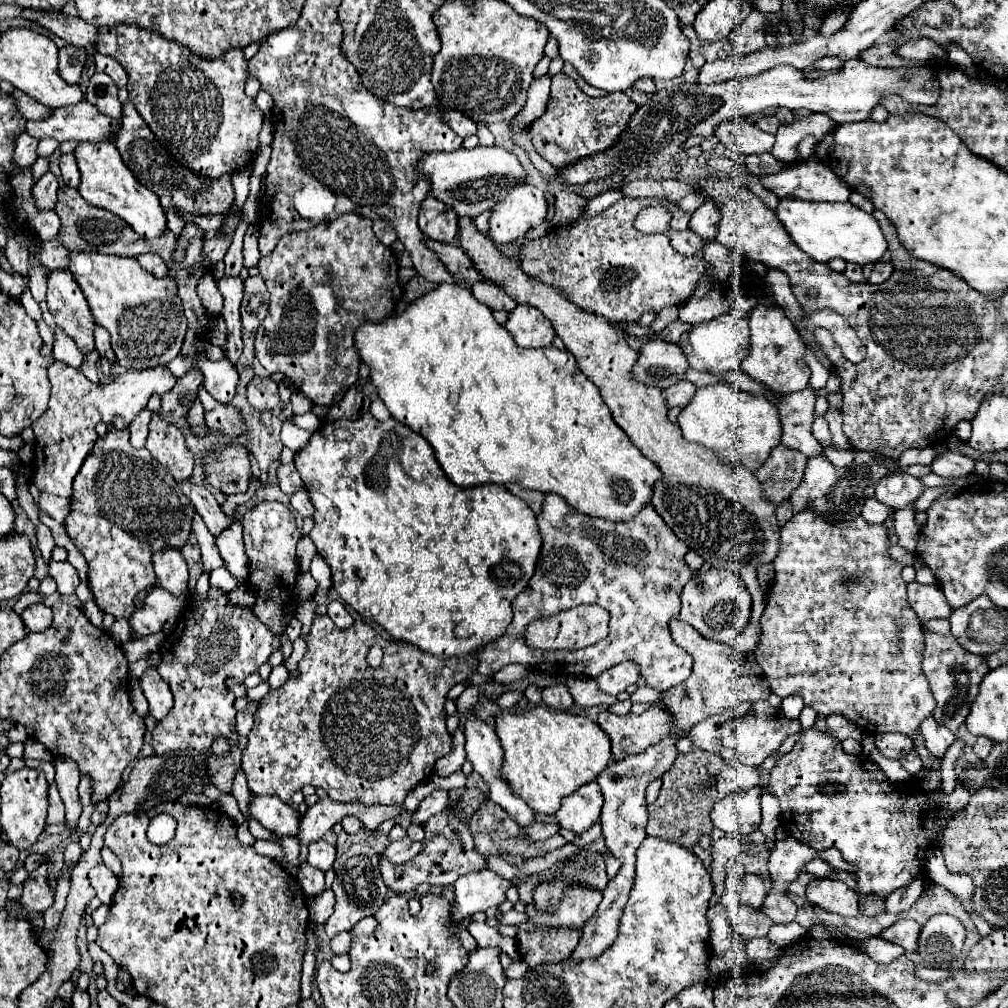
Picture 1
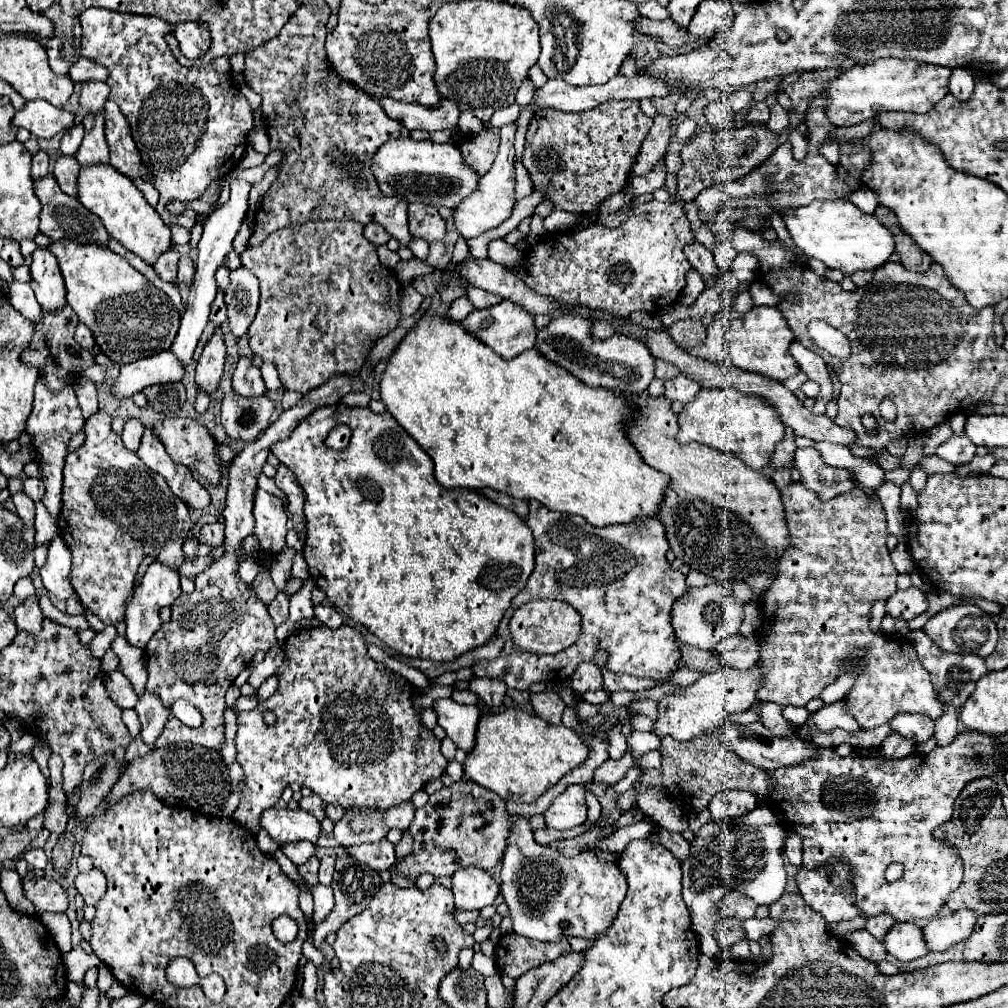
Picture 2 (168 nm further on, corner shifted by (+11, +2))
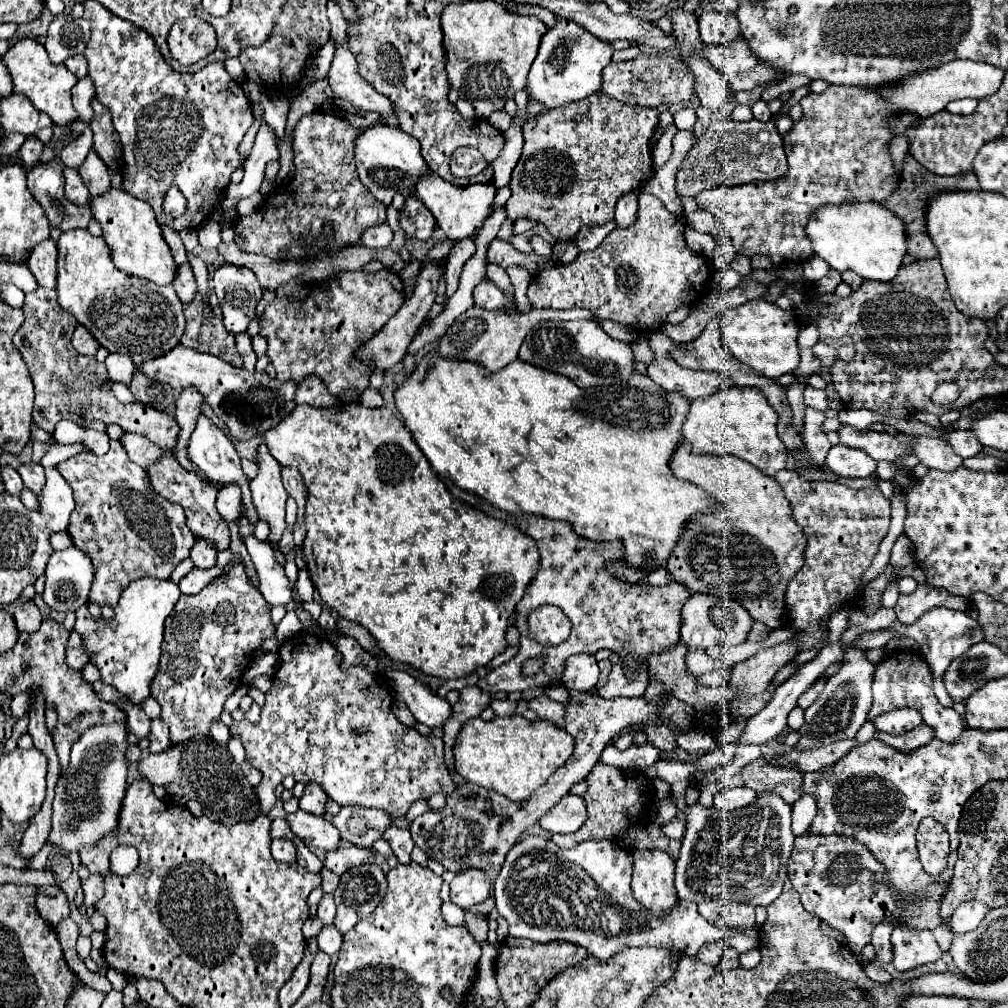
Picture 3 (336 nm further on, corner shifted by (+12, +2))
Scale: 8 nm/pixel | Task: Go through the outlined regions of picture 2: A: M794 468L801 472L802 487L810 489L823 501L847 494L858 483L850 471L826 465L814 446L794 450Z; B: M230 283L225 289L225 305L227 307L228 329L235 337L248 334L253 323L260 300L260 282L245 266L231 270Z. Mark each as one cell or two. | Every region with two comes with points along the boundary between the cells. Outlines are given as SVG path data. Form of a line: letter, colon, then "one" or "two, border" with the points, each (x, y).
A: one
B: one

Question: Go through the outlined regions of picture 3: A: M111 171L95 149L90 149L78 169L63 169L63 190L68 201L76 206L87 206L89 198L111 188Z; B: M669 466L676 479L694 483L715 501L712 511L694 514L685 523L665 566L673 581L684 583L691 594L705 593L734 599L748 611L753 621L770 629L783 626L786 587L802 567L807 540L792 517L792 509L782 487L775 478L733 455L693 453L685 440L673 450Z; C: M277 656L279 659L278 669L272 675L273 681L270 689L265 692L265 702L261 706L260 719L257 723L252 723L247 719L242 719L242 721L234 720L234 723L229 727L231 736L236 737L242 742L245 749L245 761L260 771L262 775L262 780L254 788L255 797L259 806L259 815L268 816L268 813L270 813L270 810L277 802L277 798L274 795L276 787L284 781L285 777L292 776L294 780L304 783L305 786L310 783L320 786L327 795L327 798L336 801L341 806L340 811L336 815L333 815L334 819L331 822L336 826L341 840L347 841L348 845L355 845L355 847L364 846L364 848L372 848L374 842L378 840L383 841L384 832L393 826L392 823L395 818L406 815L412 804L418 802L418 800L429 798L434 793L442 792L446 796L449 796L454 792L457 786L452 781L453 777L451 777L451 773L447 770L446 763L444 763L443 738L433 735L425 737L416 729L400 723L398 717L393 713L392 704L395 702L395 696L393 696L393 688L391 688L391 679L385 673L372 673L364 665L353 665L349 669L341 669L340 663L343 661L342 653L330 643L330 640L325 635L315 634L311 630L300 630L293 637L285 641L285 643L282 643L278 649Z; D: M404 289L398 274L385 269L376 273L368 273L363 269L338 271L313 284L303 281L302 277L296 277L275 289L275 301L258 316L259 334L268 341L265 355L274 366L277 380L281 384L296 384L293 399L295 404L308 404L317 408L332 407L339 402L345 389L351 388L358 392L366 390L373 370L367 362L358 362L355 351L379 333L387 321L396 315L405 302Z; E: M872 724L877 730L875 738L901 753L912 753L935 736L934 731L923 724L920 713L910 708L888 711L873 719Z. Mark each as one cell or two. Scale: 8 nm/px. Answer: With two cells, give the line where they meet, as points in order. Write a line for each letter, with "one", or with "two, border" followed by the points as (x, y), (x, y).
A: two, border (78, 169), (79, 177), (91, 196)
B: one
C: two, border (341, 806), (350, 804), (374, 806), (382, 808), (394, 818)
D: two, border (296, 385), (308, 376), (313, 375), (319, 378), (325, 388), (338, 398)
E: two, border (923, 724), (908, 730), (904, 734), (890, 734), (877, 731)

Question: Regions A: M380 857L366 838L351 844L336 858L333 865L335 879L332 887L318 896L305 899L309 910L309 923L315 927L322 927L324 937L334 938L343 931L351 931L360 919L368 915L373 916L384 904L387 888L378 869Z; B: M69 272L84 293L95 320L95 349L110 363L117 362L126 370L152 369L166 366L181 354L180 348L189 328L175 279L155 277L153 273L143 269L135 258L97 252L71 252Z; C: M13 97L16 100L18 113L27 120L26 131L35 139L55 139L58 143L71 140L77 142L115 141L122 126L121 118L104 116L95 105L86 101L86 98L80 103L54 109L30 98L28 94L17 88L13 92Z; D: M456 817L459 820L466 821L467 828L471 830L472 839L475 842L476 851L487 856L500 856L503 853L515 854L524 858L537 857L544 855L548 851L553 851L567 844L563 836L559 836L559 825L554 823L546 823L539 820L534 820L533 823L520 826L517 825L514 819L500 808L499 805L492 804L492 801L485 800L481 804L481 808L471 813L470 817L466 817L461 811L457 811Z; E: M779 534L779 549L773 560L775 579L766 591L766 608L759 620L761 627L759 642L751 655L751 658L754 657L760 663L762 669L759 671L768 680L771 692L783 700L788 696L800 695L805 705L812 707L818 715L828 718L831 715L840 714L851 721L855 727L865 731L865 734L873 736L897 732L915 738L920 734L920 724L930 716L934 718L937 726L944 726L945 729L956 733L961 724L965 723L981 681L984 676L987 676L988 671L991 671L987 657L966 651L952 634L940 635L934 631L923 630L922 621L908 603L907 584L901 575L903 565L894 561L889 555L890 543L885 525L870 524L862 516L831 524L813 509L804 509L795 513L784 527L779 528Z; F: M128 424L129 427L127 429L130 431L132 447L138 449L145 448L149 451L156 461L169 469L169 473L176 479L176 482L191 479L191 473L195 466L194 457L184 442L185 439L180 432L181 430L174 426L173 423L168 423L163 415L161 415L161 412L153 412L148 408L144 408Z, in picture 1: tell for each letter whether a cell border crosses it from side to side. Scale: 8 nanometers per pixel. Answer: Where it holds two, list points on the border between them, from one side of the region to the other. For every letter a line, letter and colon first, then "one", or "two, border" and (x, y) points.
A: two, border (331, 887), (334, 895), (332, 912), (322, 926)
B: two, border (97, 326), (102, 326), (108, 333), (111, 349), (117, 361)
C: two, border (54, 109), (46, 118), (27, 121)
D: two, border (521, 826), (521, 831), (532, 840), (545, 841), (551, 835), (557, 835)
E: two, border (924, 630), (921, 670), (931, 695), (935, 700), (935, 707), (931, 715)
F: two, border (153, 412), (147, 425), (148, 431), (144, 442), (145, 447)

